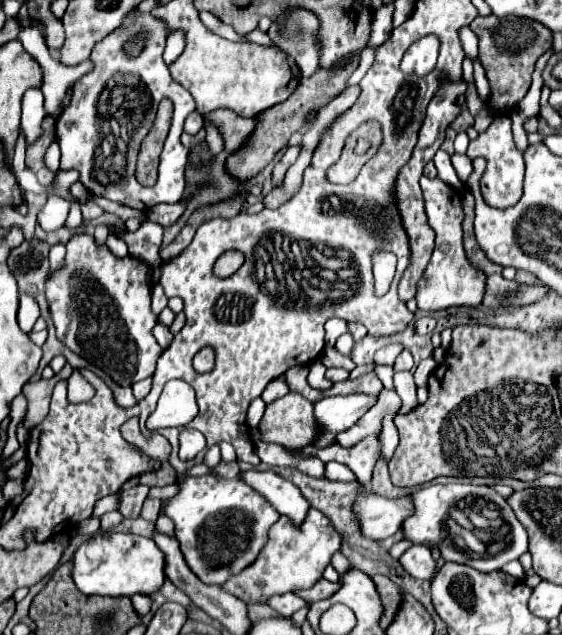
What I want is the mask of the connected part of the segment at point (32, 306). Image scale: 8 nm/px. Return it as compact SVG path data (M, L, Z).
M21 295L19 299L19 313L17 313L17 319L19 319L19 327L25 331L25 333L31 333L35 321L39 317L39 305L37 301L31 297L31 295Z

